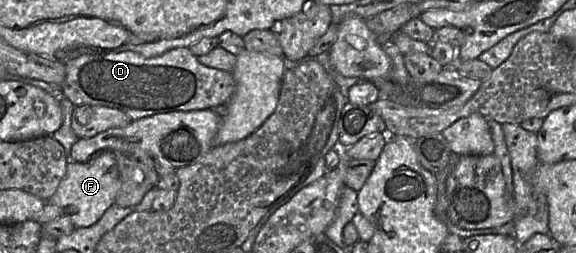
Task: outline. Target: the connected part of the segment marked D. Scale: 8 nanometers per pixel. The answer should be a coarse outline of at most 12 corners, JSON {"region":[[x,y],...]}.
{"region":[[187,47],[66,62],[61,92],[132,121],[226,104],[231,72]]}

